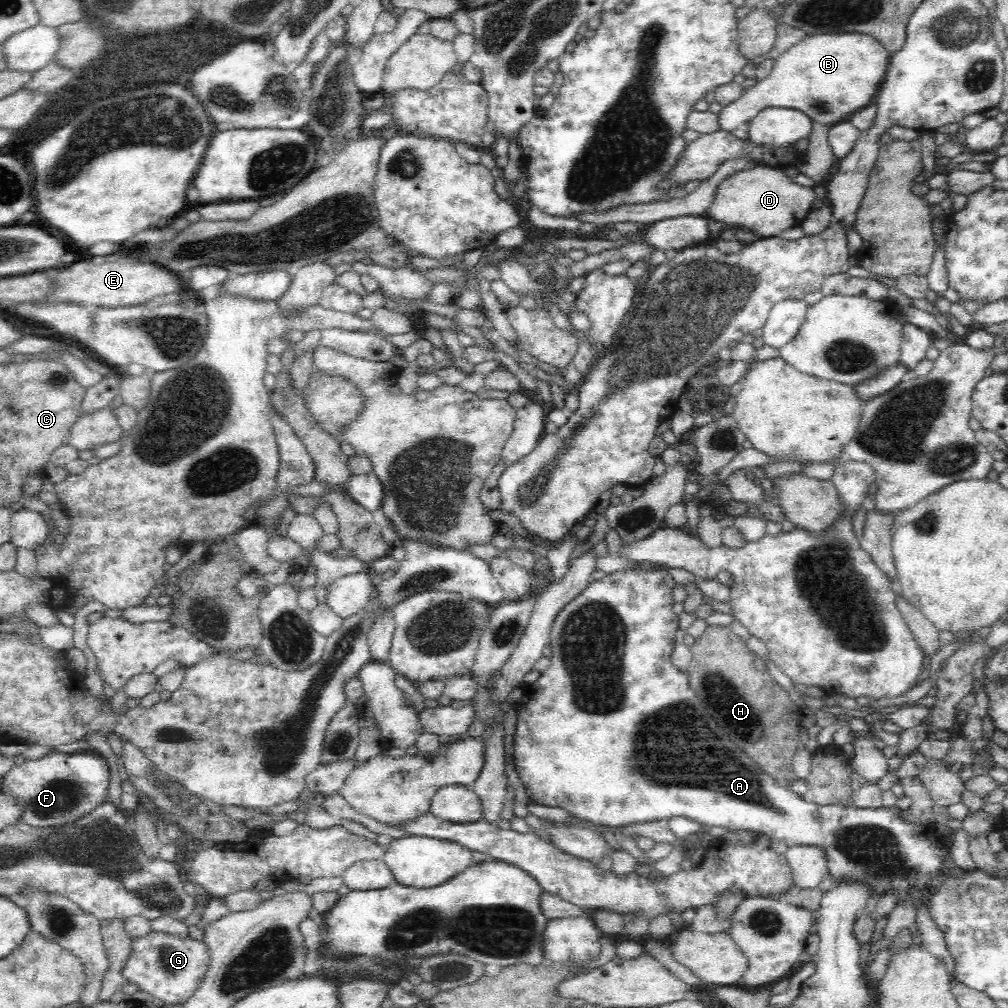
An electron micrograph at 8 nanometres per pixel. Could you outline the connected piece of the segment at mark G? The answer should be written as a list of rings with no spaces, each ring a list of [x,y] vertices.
[[[151,931],[146,936],[136,939],[132,943],[132,954],[124,968],[124,979],[129,983],[137,984],[140,991],[150,994],[154,999],[160,1000],[163,1005],[184,1005],[195,994],[202,983],[204,973],[208,969],[210,958],[204,940],[199,942],[191,937],[180,939],[174,935]]]

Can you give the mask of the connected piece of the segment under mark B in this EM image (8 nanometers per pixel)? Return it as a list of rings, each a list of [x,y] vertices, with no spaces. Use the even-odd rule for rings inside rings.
[[[832,32],[827,34],[807,35],[802,41],[788,48],[784,54],[774,60],[772,73],[764,80],[745,89],[745,93],[731,102],[719,114],[721,130],[731,133],[740,124],[750,122],[763,108],[793,108],[805,112],[813,122],[832,124],[846,121],[855,112],[870,105],[884,81],[892,54],[878,43],[878,40],[866,34],[852,32]]]

